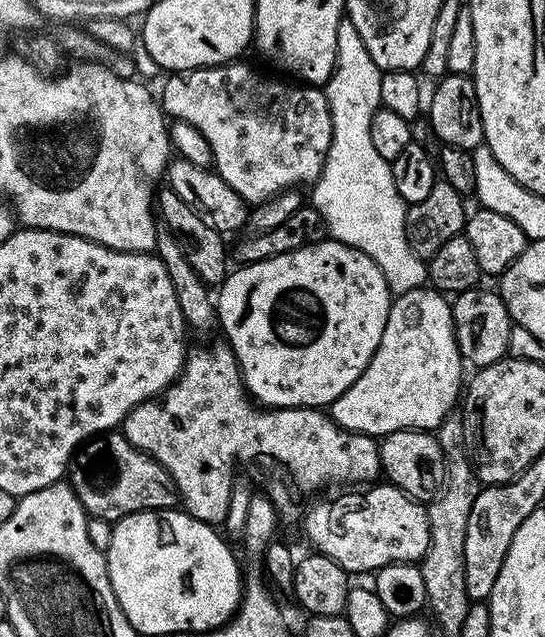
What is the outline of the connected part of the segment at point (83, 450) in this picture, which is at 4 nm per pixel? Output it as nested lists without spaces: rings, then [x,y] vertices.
[[[100,434],[86,441],[74,457],[69,484],[82,501],[88,517],[110,522],[118,522],[134,512],[178,509],[181,504],[179,487],[170,474],[155,457],[132,446],[122,434]]]

